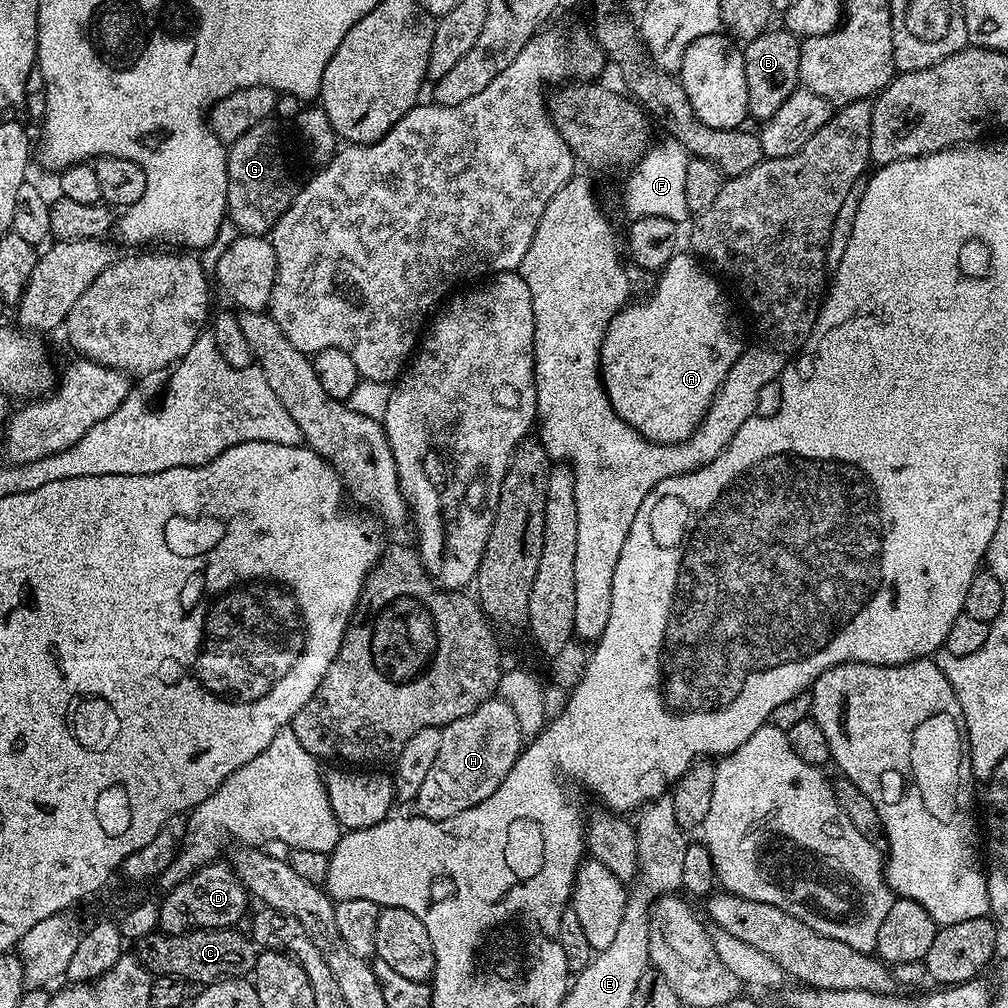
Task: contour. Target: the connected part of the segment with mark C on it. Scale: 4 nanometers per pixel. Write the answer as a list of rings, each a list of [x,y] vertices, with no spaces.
[[[235,927],[230,928],[203,928],[202,930],[194,930],[193,932],[187,932],[186,934],[170,934],[167,936],[166,933],[161,932],[159,930],[155,932],[151,932],[150,934],[146,934],[146,938],[142,938],[141,940],[135,941],[134,944],[134,954],[139,958],[141,964],[144,965],[145,968],[148,969],[149,972],[152,973],[153,977],[157,976],[179,976],[181,980],[185,982],[191,982],[193,980],[196,983],[196,986],[207,986],[210,984],[216,984],[220,980],[235,980],[237,978],[244,978],[251,973],[252,968],[256,965],[256,954],[258,951],[257,945],[253,944],[251,939],[247,935],[244,936],[237,930]]]

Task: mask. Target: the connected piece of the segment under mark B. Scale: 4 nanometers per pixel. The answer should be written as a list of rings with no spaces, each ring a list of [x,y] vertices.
[[[769,30],[743,45],[746,70],[746,98],[748,115],[756,122],[774,118],[774,114],[794,94],[800,84],[800,45],[795,34],[787,30]]]

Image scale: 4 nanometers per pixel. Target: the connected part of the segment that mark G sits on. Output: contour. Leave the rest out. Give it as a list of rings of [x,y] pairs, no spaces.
[[[269,118],[258,122],[242,138],[231,141],[228,150],[228,215],[227,219],[245,236],[267,237],[273,226],[292,205],[298,183],[288,169],[288,156],[280,141],[277,121]]]

